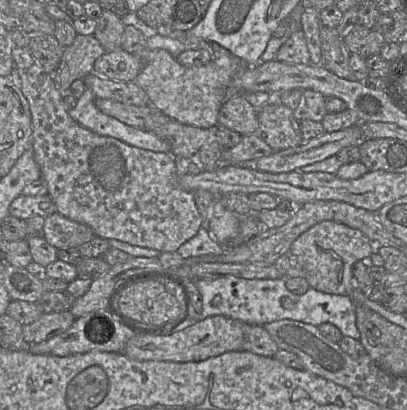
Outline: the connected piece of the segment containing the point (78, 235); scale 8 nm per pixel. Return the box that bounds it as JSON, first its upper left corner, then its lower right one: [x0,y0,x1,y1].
[43,212,95,249]

